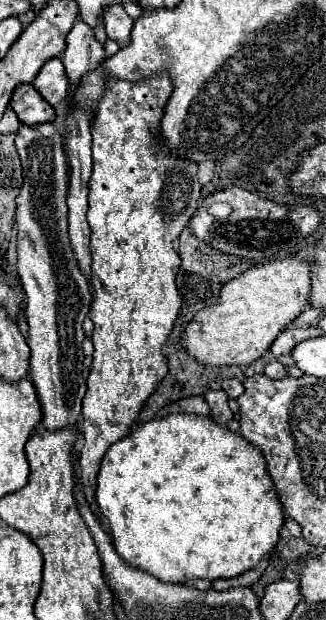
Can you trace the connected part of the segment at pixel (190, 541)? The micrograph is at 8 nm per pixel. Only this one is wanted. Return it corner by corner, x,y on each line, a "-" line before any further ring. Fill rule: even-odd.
169,415
169,417
157,419
157,421
149,421
149,423
139,425
129,437
113,443
101,461
95,497
99,503
99,511
103,513
103,517
109,523
113,545
115,545
115,551
121,555
121,559
125,559
125,563
129,563
137,569
143,569
143,571
155,575
157,579
161,579
165,583
185,583
195,577
209,579
209,581
237,577
237,575
257,567
259,561
275,549
275,545
279,541
279,531
285,523
283,503
275,491
275,483
273,483
271,475
265,469
265,459
263,459
259,447
253,447
247,439
233,433
229,427
217,425
211,417
199,417
199,415

